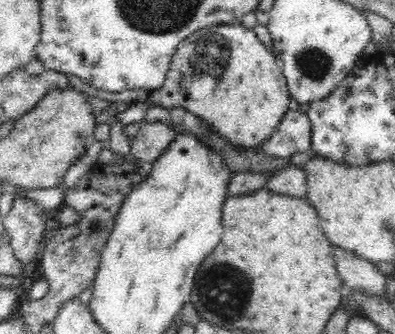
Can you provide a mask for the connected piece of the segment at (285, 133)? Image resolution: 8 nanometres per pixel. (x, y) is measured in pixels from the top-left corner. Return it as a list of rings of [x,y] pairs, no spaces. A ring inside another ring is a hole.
[[[288,110],[280,122],[278,129],[272,133],[268,141],[262,143],[260,150],[266,156],[274,158],[290,158],[295,153],[312,153],[312,128],[307,112]]]

